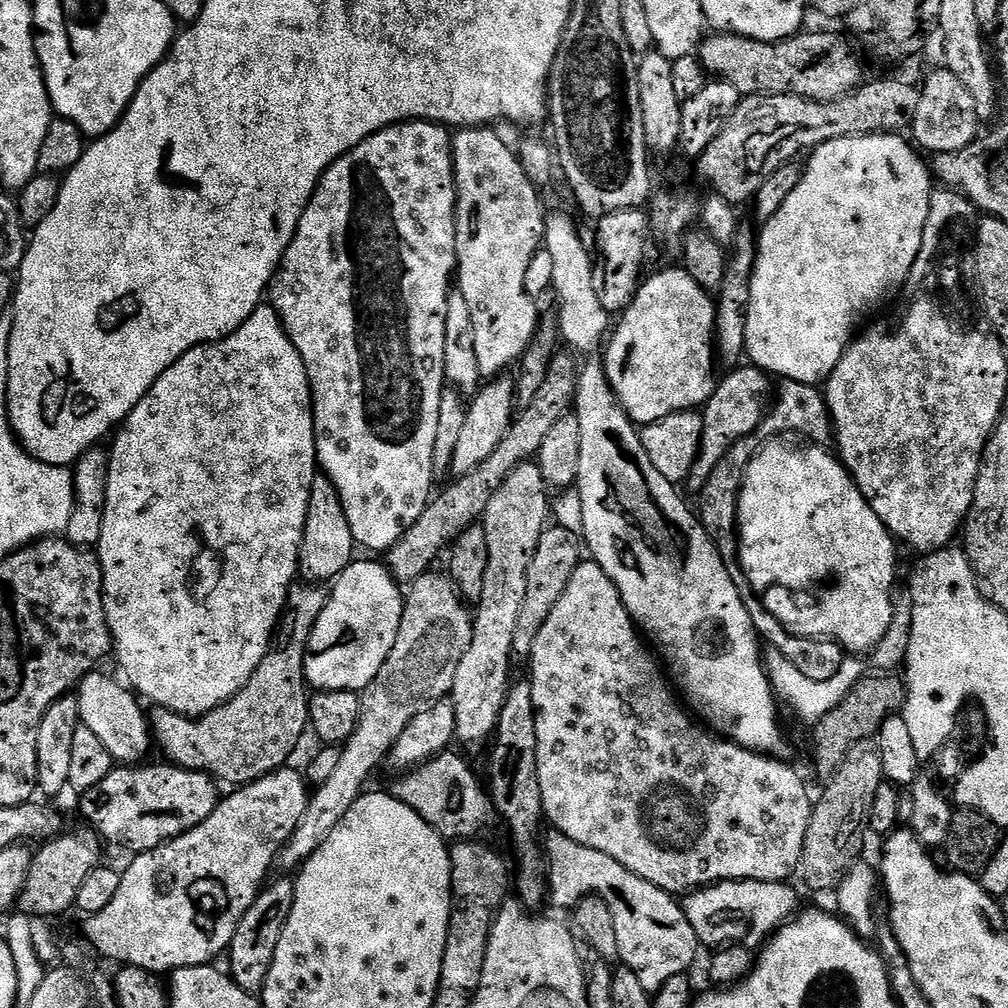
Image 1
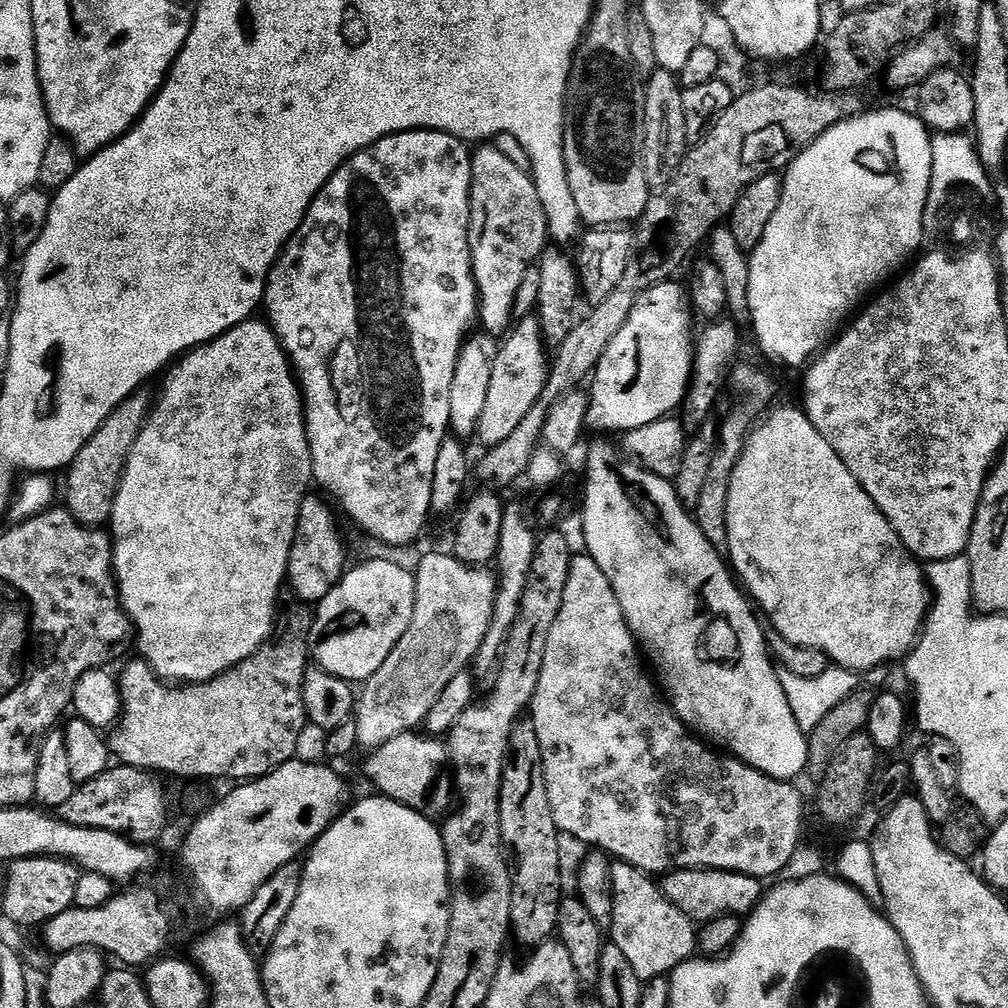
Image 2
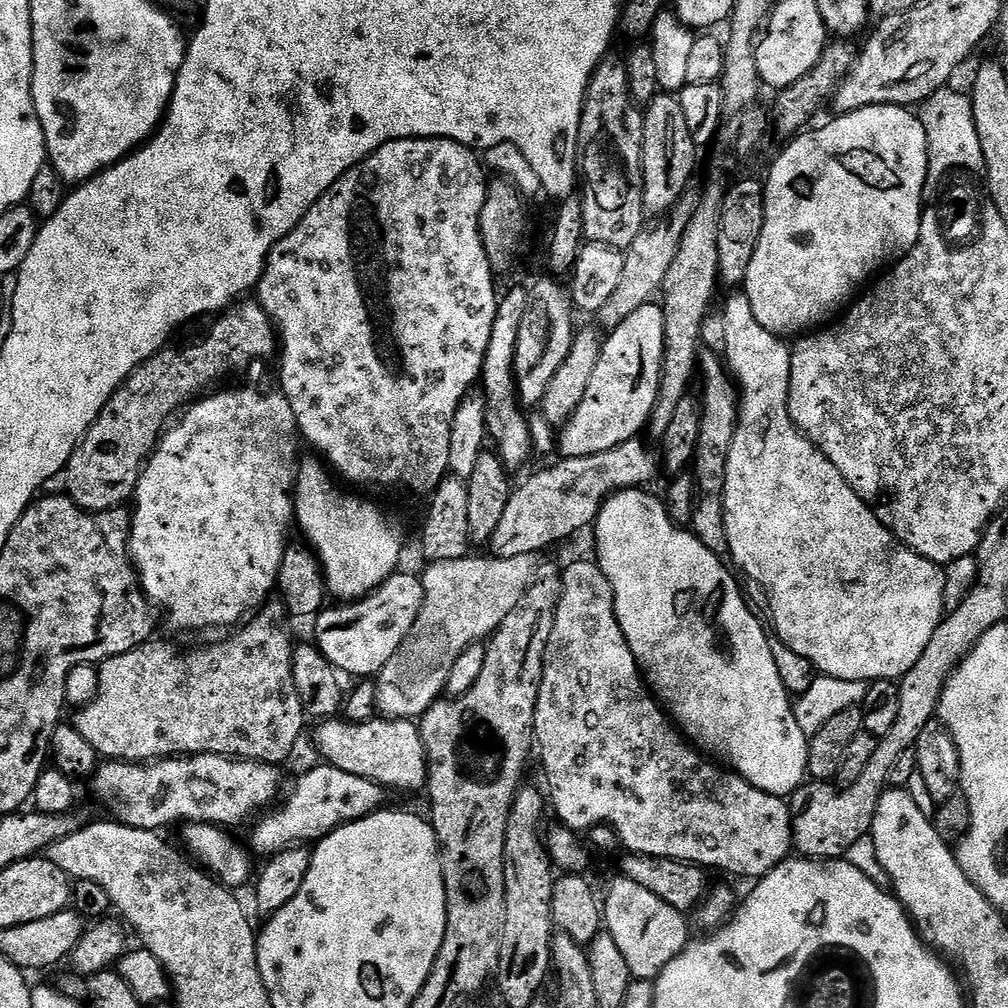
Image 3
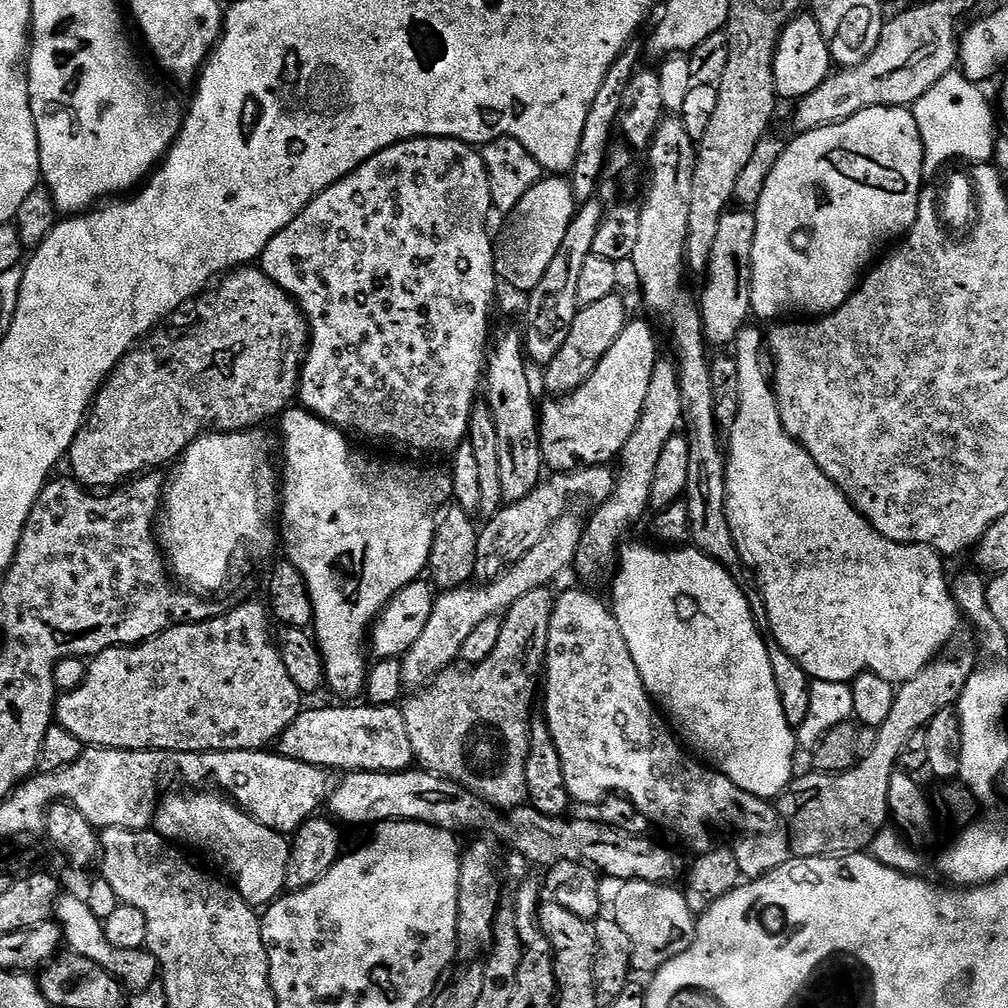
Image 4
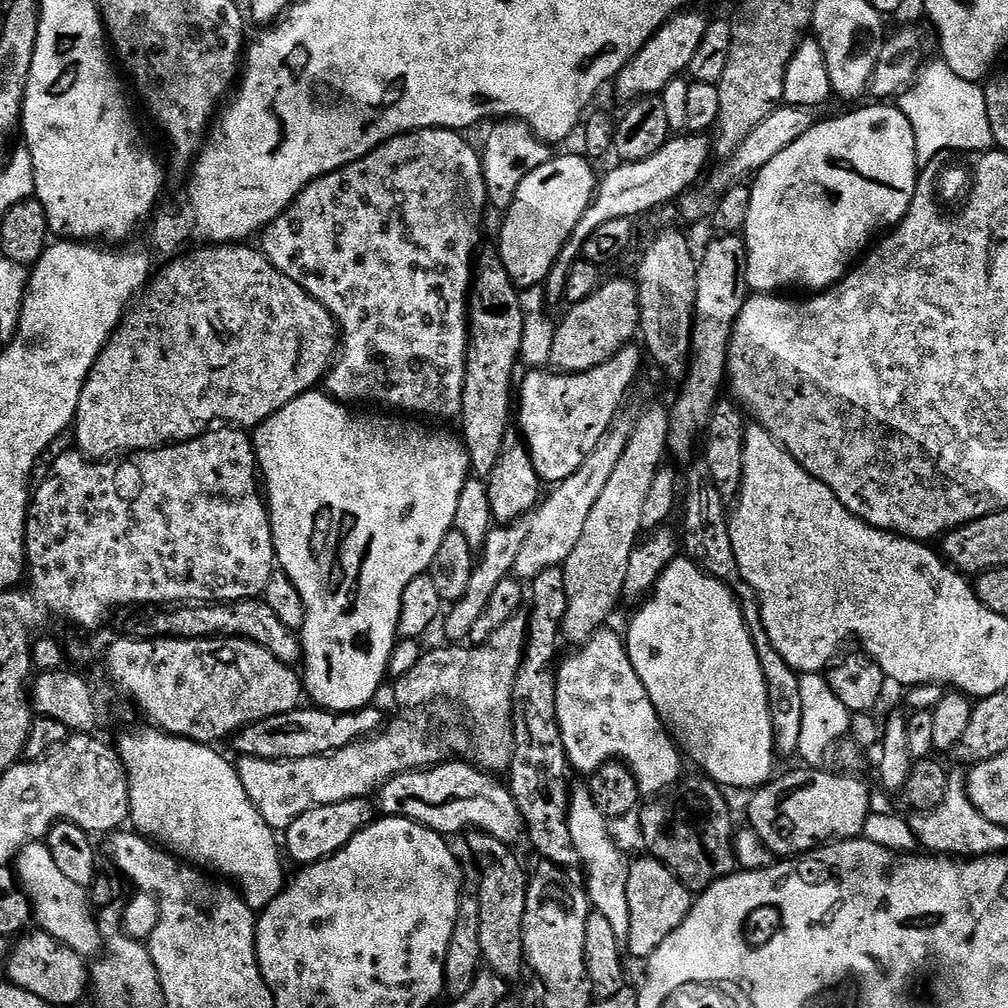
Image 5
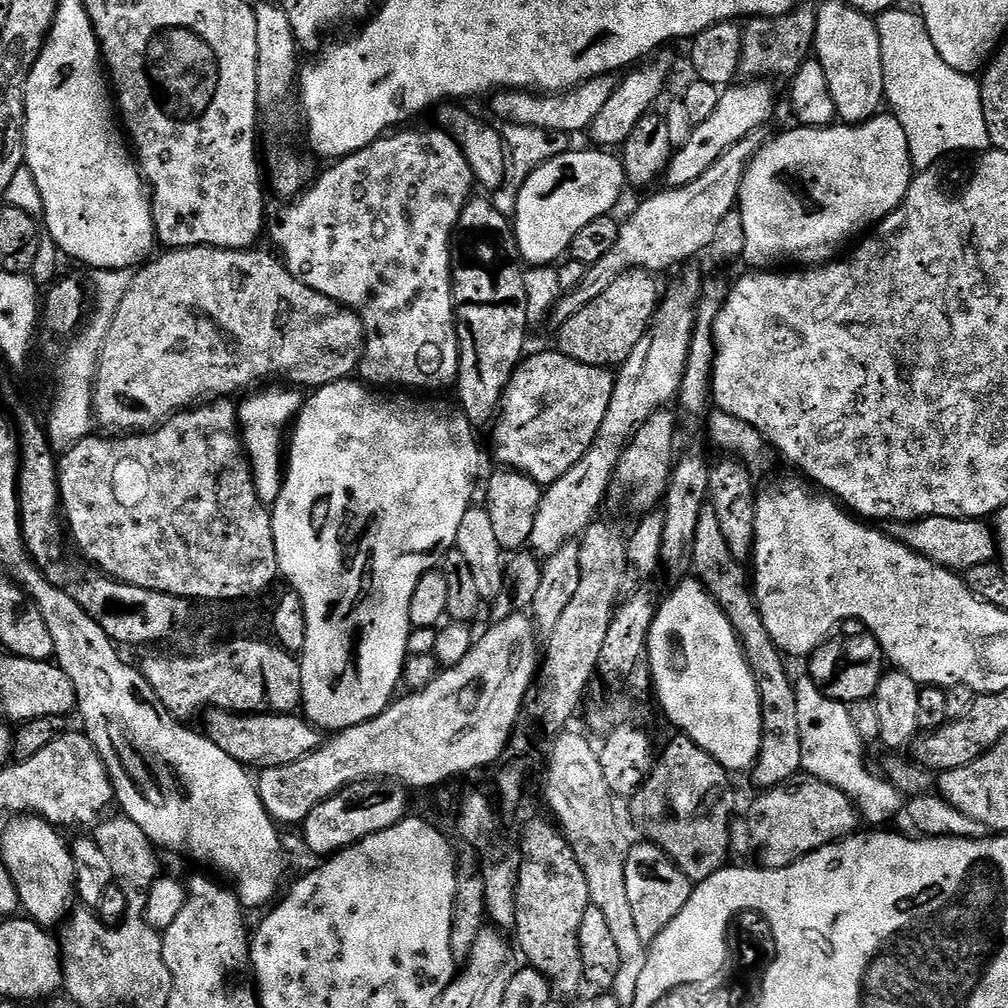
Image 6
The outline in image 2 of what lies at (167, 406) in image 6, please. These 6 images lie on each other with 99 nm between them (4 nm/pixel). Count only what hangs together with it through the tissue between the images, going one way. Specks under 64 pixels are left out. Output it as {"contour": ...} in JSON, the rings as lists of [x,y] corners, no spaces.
{"contour":[[[144,394],[131,396],[82,446],[72,463],[66,469],[68,475],[68,504],[67,511],[79,524],[88,528],[99,529],[112,519],[116,491],[120,488],[120,480],[124,477],[124,464],[128,460],[128,451],[134,446],[138,434],[144,428],[144,422],[150,411],[150,400]]]}

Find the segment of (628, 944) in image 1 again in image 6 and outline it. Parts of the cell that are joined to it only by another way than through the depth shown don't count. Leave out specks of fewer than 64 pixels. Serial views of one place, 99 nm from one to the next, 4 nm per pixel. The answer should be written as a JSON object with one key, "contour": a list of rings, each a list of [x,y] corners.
{"contour":[[[639,842],[626,852],[626,895],[630,897],[630,910],[634,913],[634,923],[638,935],[645,946],[652,943],[678,918],[682,906],[690,898],[693,881],[668,857],[657,844]]]}

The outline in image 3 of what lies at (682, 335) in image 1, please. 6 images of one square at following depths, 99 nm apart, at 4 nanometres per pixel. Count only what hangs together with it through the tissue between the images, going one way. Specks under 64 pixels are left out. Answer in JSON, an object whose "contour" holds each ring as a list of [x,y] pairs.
{"contour":[[[659,303],[643,304],[622,322],[622,326],[611,329],[607,333],[600,349],[598,366],[594,366],[594,374],[590,378],[590,386],[586,386],[586,398],[574,410],[574,414],[559,429],[558,452],[564,458],[586,458],[590,454],[602,454],[606,450],[614,450],[614,446],[622,446],[622,442],[637,439],[648,426],[648,420],[654,410],[654,402],[660,389],[660,371],[664,361],[664,309]]]}

